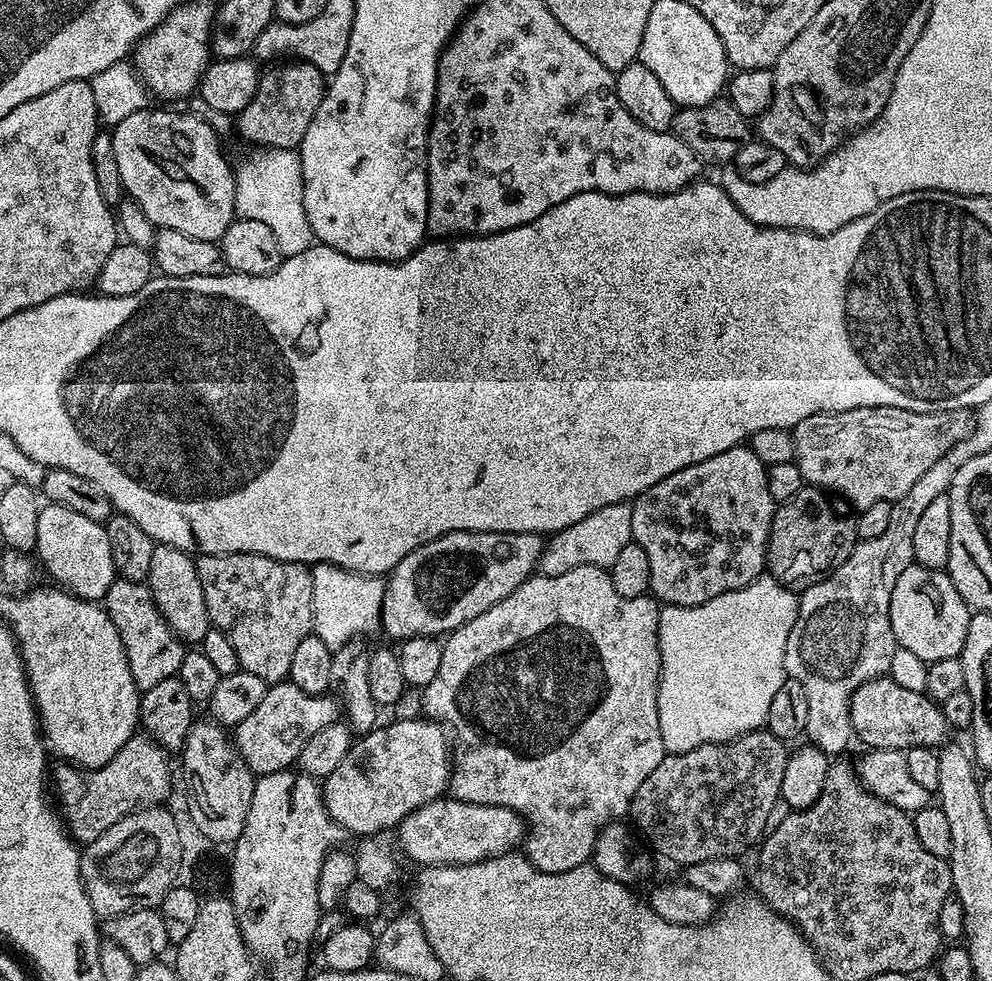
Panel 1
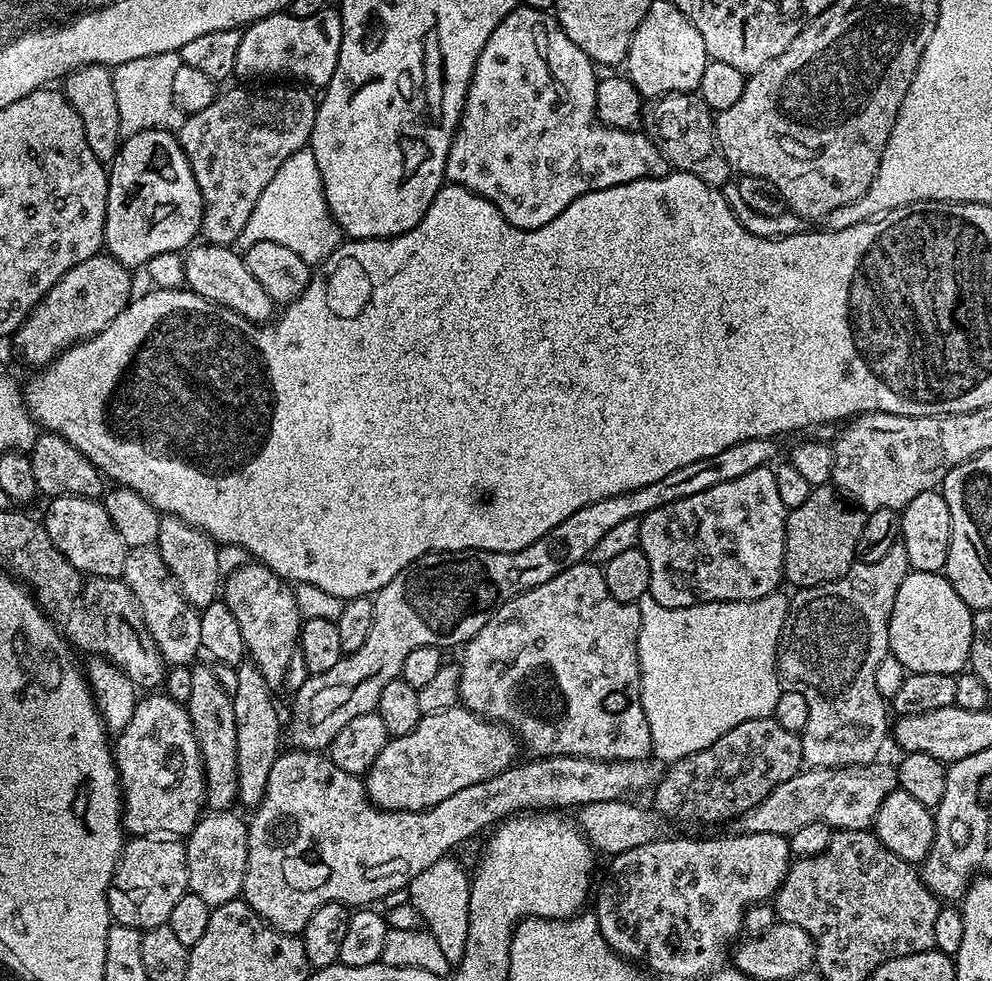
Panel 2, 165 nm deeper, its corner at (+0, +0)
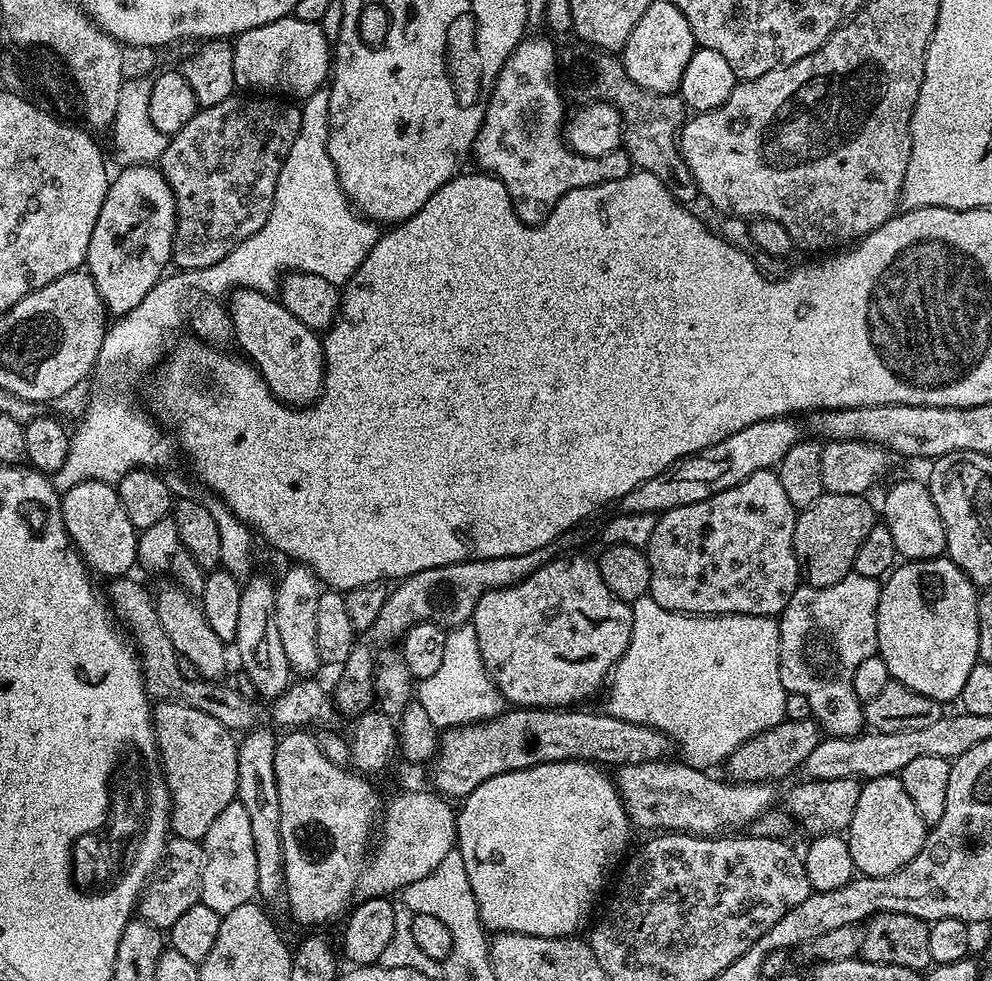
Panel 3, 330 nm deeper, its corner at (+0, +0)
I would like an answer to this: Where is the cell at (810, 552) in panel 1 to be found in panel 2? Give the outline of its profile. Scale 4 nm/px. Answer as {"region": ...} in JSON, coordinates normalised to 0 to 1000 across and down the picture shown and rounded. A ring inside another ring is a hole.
{"region":[[[839,495],[820,496],[817,508],[808,512],[808,516],[794,522],[792,544],[790,545],[790,591],[799,595],[799,600],[820,599],[838,591],[849,589],[859,575],[864,574],[863,558],[865,547],[869,544],[872,521],[866,516],[860,516],[848,503]]]}

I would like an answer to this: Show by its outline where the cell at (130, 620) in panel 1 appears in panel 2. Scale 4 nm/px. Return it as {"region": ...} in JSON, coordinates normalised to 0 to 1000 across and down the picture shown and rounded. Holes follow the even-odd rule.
{"region":[[[156,557],[132,560],[123,590],[141,619],[148,651],[161,665],[166,678],[193,678],[199,672],[197,669],[201,670],[204,665],[202,624],[192,619],[188,610],[183,610],[171,581],[167,581],[167,573],[163,573],[161,562]]]}

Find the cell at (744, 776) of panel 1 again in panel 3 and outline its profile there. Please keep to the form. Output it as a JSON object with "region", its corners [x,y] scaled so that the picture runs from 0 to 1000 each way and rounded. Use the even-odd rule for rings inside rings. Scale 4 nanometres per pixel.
{"region":[[[819,733],[791,734],[782,741],[774,742],[758,750],[734,772],[732,781],[740,786],[735,794],[745,798],[775,798],[798,788],[805,780],[811,780],[829,748],[826,739]]]}

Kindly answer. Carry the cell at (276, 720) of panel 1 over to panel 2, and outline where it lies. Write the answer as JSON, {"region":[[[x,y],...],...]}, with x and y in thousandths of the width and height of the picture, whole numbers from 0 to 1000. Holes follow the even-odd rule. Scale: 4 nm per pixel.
{"region":[[[778,446],[773,449],[749,449],[740,455],[732,455],[732,459],[728,459],[726,462],[720,463],[716,467],[708,467],[704,471],[696,471],[696,475],[683,475],[683,479],[675,479],[675,483],[671,483],[671,487],[663,487],[663,491],[655,491],[655,495],[647,495],[643,499],[635,499],[634,502],[628,502],[622,506],[607,508],[607,512],[599,512],[595,516],[587,516],[587,520],[583,520],[579,524],[575,524],[575,528],[571,528],[571,532],[563,532],[563,536],[558,536],[558,540],[554,540],[549,544],[549,546],[542,548],[539,552],[537,552],[537,555],[530,557],[521,563],[491,563],[490,561],[470,561],[468,563],[430,563],[428,567],[423,567],[417,573],[413,573],[408,577],[408,579],[405,580],[404,583],[402,583],[402,585],[400,585],[400,587],[393,589],[393,593],[389,593],[389,597],[385,597],[385,601],[383,603],[378,604],[377,611],[375,612],[377,630],[373,634],[373,646],[369,646],[369,654],[365,654],[365,659],[361,659],[361,663],[359,665],[352,665],[344,669],[341,679],[335,680],[334,683],[329,683],[329,687],[311,689],[310,694],[308,694],[304,700],[297,702],[295,709],[298,710],[294,714],[294,731],[292,731],[291,734],[289,731],[288,734],[289,757],[291,754],[291,756],[294,757],[291,759],[293,759],[295,764],[305,765],[308,767],[323,767],[324,765],[330,764],[331,759],[335,757],[335,754],[341,748],[341,744],[345,744],[345,740],[349,740],[349,736],[354,736],[356,732],[361,732],[370,726],[379,725],[379,717],[381,716],[382,709],[385,708],[386,700],[389,699],[389,695],[393,695],[403,689],[405,675],[409,675],[410,669],[413,668],[413,663],[421,663],[421,659],[429,659],[430,656],[445,663],[452,663],[452,660],[454,660],[456,655],[460,655],[461,659],[464,659],[469,654],[476,652],[478,650],[478,646],[482,646],[482,642],[486,642],[486,638],[490,638],[493,627],[499,624],[507,613],[518,610],[522,604],[531,601],[531,599],[537,599],[546,593],[550,593],[555,589],[555,587],[567,585],[567,581],[571,581],[575,577],[590,574],[590,572],[596,568],[599,557],[603,557],[603,552],[607,552],[607,548],[611,545],[612,541],[614,541],[618,536],[623,536],[623,532],[629,532],[631,530],[645,530],[651,524],[655,524],[655,520],[663,520],[663,516],[671,516],[675,512],[683,512],[683,508],[696,508],[696,504],[706,504],[708,499],[716,499],[716,495],[724,495],[724,491],[734,491],[740,487],[746,487],[748,483],[754,483],[756,479],[760,479],[761,477],[768,477],[777,474],[779,470],[783,468],[783,466],[781,467],[782,453],[783,450]]]}

